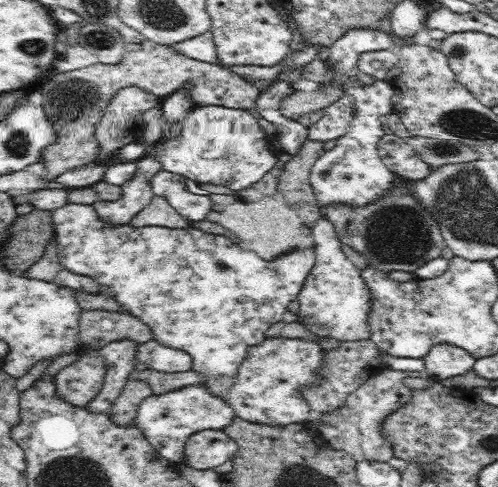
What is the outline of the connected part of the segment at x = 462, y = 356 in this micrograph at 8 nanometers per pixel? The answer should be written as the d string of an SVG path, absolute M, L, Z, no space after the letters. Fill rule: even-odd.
M436 345L423 358L426 374L435 380L452 378L472 370L476 358L456 345Z

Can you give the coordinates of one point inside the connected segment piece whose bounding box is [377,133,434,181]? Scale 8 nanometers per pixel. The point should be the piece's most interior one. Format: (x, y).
(398, 156)

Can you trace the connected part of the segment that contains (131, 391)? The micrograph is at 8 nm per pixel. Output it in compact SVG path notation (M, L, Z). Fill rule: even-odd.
M130 380L127 381L120 396L112 404L108 414L117 424L134 425L138 405L148 396L153 394L153 390L146 381Z

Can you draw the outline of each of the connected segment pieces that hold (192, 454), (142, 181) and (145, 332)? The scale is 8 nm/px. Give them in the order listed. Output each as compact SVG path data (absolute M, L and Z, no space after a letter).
M201 430L188 437L181 461L196 470L210 470L231 460L236 452L236 441L223 430Z
M147 156L134 163L137 175L121 187L120 198L113 202L97 201L92 205L103 228L128 225L128 222L144 210L155 196L150 182L152 182L152 175L161 171L161 165Z
M102 310L80 311L79 342L82 349L101 349L116 339L148 342L154 339L152 329L132 315Z

